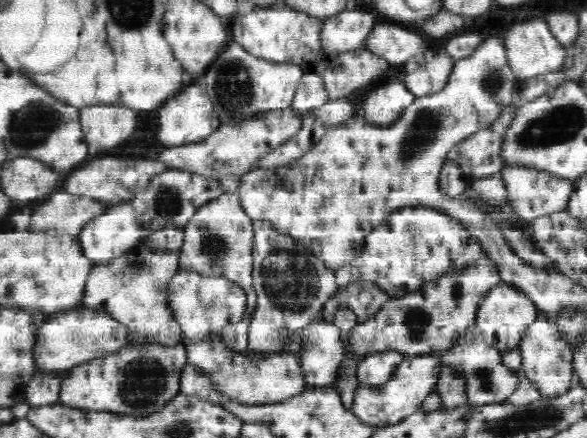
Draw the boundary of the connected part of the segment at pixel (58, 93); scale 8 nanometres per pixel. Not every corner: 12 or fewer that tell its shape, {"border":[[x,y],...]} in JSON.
{"border":[[81,34],[71,62],[33,82],[83,108],[119,100],[113,50]]}

